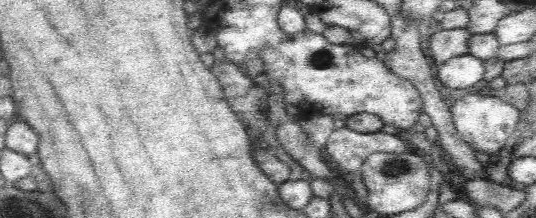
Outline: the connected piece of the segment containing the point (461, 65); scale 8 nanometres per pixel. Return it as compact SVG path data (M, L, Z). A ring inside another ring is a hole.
M468 53L439 65L437 79L448 88L470 88L482 80L484 71L483 60Z

